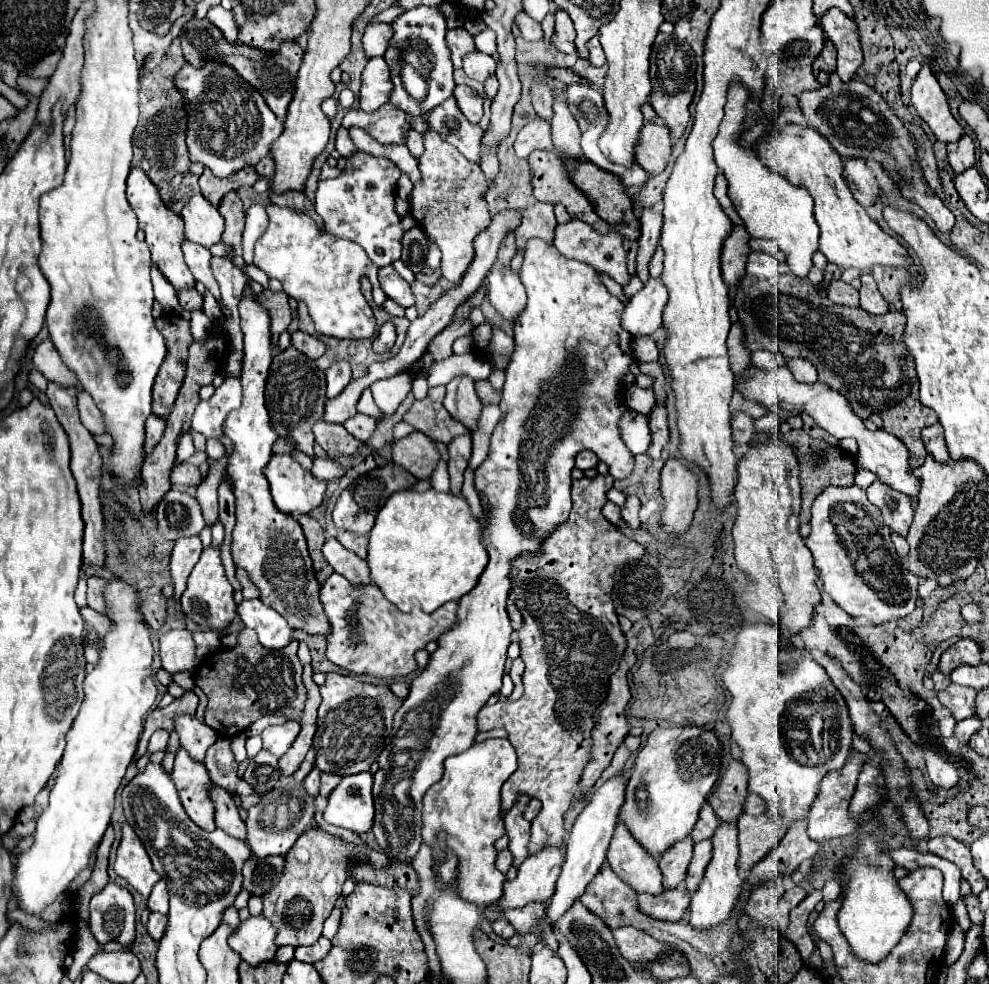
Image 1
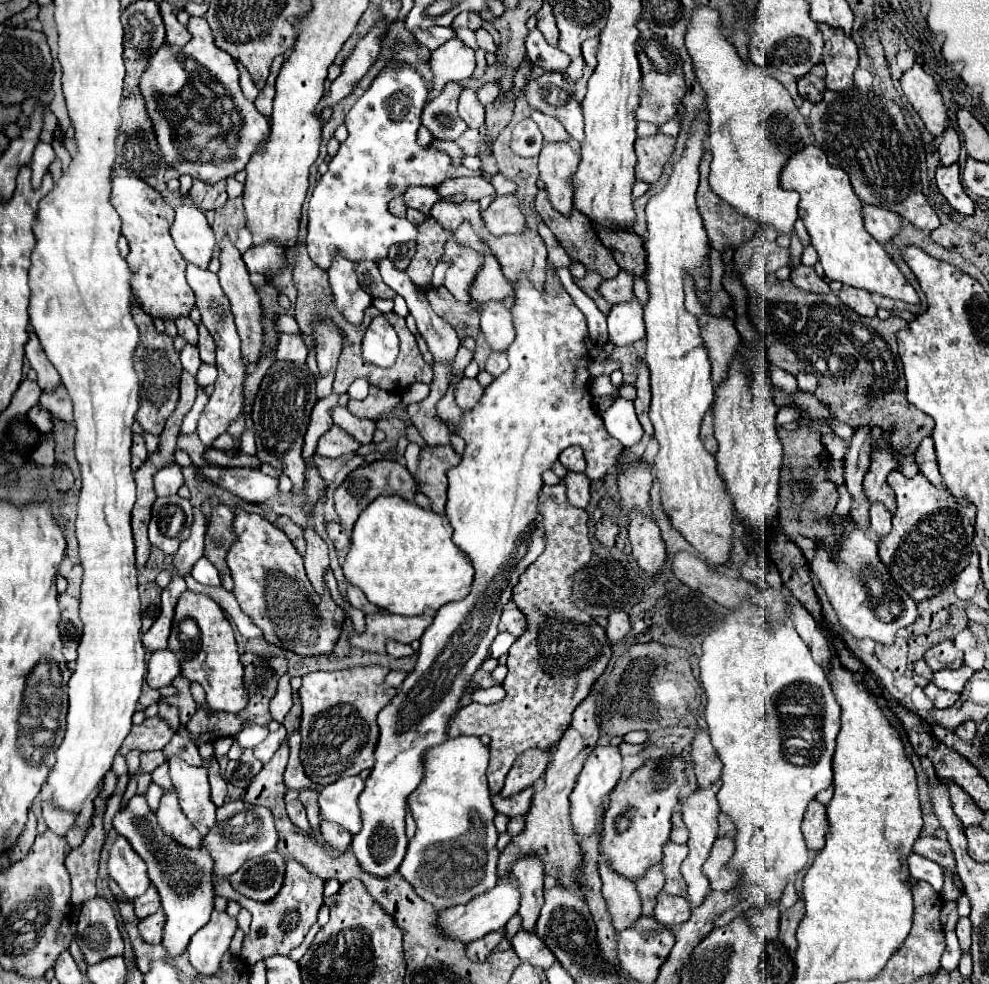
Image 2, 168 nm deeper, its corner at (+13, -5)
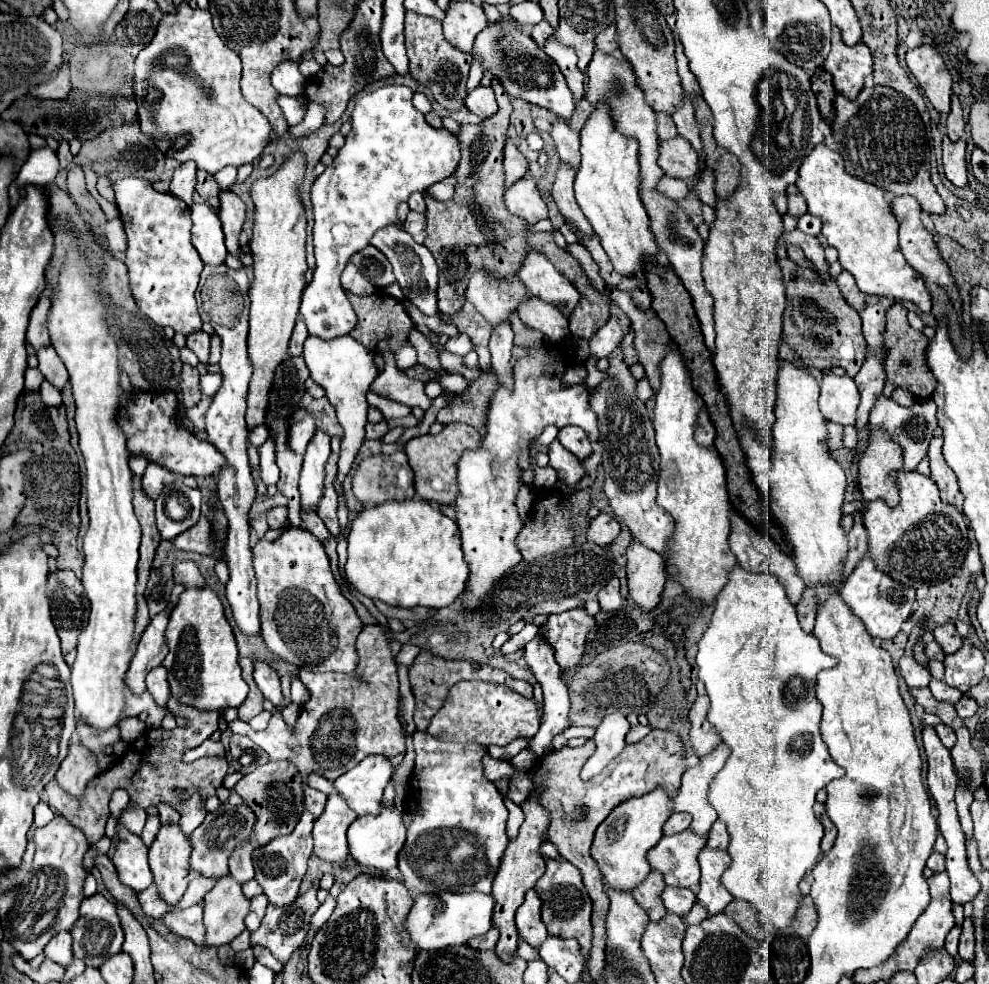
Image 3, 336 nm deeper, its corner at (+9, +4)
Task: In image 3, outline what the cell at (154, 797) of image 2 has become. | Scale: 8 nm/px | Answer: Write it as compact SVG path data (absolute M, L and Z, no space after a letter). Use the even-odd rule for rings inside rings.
M148 815L147 824L145 824L145 828L143 828L143 832L141 832L141 838L143 838L143 842L149 846L151 842L153 842L153 838L155 838L155 834L157 834L157 830L159 830L159 826L161 826L161 822L159 822L158 815Z

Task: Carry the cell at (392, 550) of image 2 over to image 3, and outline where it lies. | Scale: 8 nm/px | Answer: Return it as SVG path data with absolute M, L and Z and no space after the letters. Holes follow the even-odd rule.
M405 498L401 502L389 500L361 510L357 518L351 522L347 538L347 554L349 558L345 572L349 582L355 584L361 594L383 600L385 604L391 606L403 606L403 608L449 606L463 592L465 582L469 578L469 566L463 558L457 524L421 498Z

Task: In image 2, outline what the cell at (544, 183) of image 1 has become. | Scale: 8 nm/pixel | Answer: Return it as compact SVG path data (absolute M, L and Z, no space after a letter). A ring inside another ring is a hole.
M543 189L539 191L539 195L537 195L537 199L535 199L535 207L537 207L537 213L541 215L541 219L545 221L545 225L547 225L547 227L555 233L555 237L563 243L563 247L567 249L567 253L569 253L569 257L571 257L573 261L583 263L583 265L587 267L587 271L595 271L595 273L599 273L603 279L615 279L615 277L617 277L617 273L621 271L619 265L615 263L615 259L611 257L611 253L603 247L603 243L597 241L597 237L589 233L589 223L587 223L587 219L585 219L579 211L573 209L573 213L571 213L569 217L555 213L553 207L551 207L551 203L549 203L549 199L547 199L547 193L545 193Z

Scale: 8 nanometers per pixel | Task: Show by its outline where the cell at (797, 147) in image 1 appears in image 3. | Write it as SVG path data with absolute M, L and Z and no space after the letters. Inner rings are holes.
M817 144L813 152L803 160L799 168L797 188L807 200L809 214L823 220L823 236L829 246L839 252L843 270L855 276L857 286L865 294L889 296L895 300L911 300L923 312L931 310L931 298L925 282L917 278L917 272L909 266L899 250L897 222L891 216L889 196L879 186L849 176L839 152L829 150L825 144Z

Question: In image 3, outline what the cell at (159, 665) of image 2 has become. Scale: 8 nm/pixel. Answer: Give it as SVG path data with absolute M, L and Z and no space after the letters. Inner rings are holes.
M163 664L155 666L149 674L147 674L147 690L153 694L155 702L159 706L167 704L169 698L169 680L167 680L167 670Z

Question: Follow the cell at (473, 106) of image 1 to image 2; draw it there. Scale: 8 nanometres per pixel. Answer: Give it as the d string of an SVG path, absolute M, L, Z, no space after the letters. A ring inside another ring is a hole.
M465 89L459 97L459 117L469 127L481 127L485 123L485 107L479 103L473 89Z

